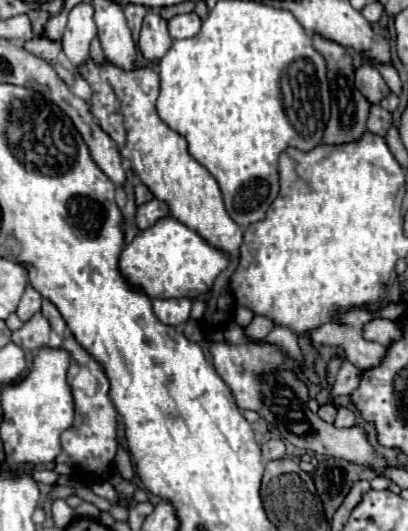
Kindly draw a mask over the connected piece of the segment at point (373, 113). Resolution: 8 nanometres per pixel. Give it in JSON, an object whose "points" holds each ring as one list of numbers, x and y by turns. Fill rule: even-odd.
{"points":[[371,105,369,117,367,117,367,131,385,137,389,125,391,125,391,113,385,111,381,105]]}

